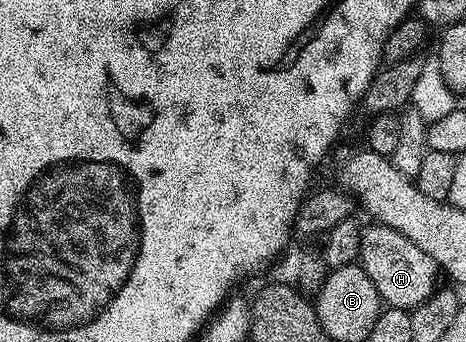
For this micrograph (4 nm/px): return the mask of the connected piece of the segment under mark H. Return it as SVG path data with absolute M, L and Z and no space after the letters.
M372 223L363 228L363 241L359 251L358 263L373 278L377 294L384 305L392 308L412 310L425 303L437 291L435 279L441 276L441 269L433 258L419 249L405 236L385 224Z

